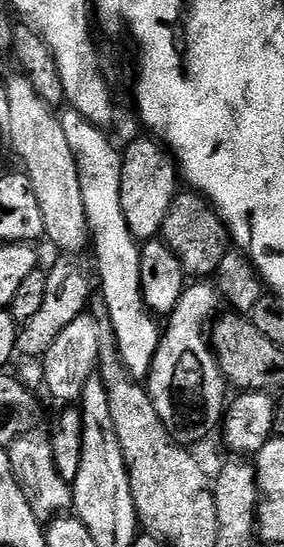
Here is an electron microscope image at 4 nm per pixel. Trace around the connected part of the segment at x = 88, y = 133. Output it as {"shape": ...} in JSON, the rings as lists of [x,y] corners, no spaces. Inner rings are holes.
{"shape":[[[66,109],[61,112],[59,121],[67,136],[68,147],[76,159],[76,171],[80,180],[80,191],[84,200],[85,218],[88,219],[88,227],[91,238],[91,248],[94,249],[96,269],[100,279],[100,295],[105,299],[108,307],[109,319],[113,325],[114,338],[117,341],[117,349],[120,351],[122,362],[131,377],[137,381],[145,380],[150,374],[152,359],[159,347],[161,330],[156,325],[155,316],[146,307],[146,301],[142,295],[142,276],[140,275],[140,263],[142,262],[141,248],[128,229],[127,219],[120,204],[120,180],[123,171],[121,152],[118,147],[106,137],[103,130],[88,123],[79,112]]]}

